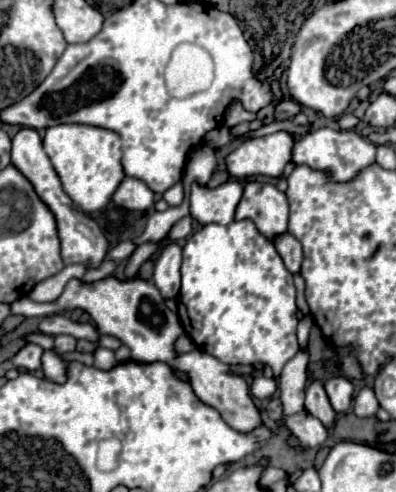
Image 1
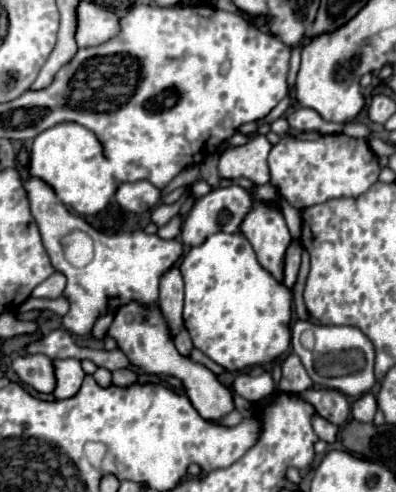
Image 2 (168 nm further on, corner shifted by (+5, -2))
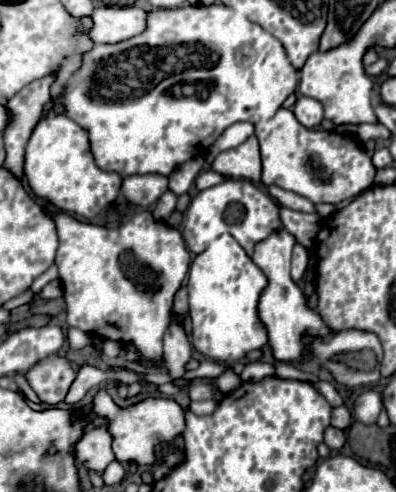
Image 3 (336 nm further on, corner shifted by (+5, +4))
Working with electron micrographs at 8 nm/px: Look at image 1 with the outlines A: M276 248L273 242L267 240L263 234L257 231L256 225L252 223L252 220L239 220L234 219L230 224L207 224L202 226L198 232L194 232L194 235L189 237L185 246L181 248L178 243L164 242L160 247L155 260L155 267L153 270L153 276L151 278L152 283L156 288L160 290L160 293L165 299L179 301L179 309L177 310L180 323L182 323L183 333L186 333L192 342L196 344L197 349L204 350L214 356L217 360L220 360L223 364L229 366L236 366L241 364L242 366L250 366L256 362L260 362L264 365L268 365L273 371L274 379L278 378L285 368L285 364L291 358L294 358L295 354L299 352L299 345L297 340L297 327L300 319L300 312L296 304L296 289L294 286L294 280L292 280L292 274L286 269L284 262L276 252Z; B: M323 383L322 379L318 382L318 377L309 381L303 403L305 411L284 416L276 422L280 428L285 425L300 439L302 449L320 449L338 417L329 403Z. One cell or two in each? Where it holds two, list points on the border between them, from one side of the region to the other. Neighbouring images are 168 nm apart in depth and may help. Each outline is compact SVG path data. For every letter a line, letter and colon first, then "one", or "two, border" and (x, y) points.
A: two, border (183, 248), (180, 265), (180, 288), (177, 298)
B: two, border (304, 411), (313, 415), (330, 430)

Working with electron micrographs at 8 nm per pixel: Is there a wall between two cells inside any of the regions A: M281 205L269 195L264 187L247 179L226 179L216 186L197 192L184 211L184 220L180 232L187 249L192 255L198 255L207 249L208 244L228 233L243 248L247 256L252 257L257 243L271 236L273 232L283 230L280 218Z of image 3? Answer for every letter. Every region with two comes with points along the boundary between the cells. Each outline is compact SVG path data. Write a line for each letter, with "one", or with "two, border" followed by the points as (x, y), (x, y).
A: one

